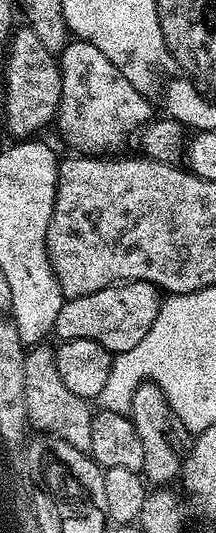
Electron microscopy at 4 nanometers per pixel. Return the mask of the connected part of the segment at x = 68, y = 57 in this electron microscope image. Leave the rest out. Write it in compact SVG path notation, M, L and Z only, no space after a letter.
M71 39L60 54L62 97L58 99L56 125L78 154L114 154L118 147L151 119L151 101L141 96L87 40Z

